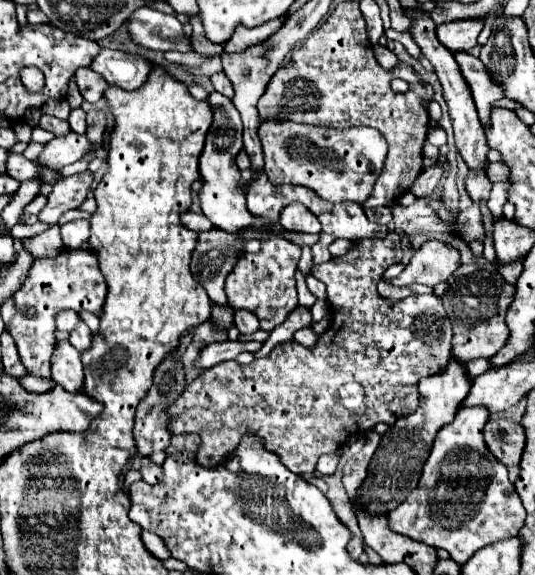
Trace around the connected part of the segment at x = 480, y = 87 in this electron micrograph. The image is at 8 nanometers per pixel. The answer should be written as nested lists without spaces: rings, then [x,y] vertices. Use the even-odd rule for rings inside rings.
[[[457,53],[455,61],[461,67],[461,73],[473,93],[477,113],[483,126],[489,127],[491,103],[505,97],[505,89],[493,81],[491,73],[485,69],[481,59],[469,55],[469,53]]]

